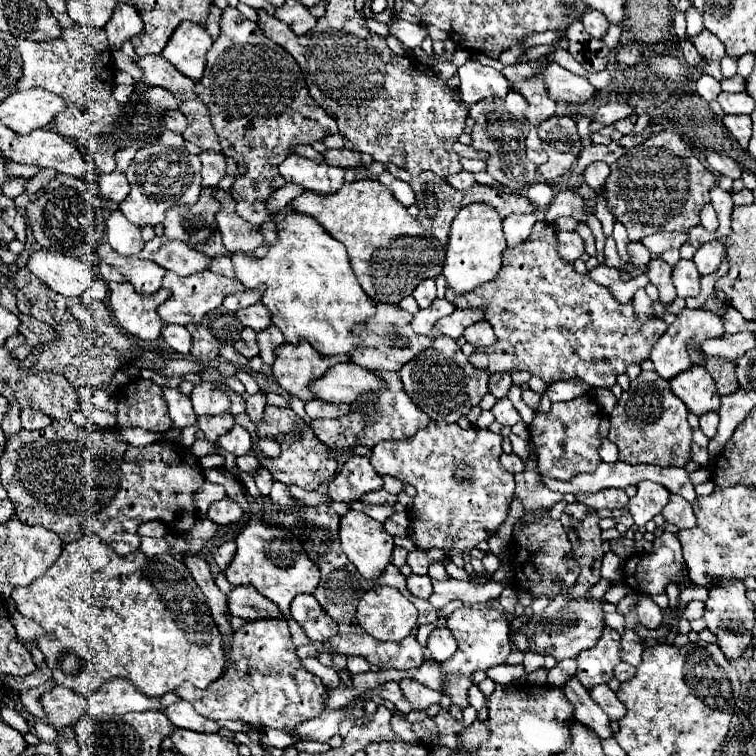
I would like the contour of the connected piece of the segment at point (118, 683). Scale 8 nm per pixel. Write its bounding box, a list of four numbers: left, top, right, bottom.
[87,679,163,718]

